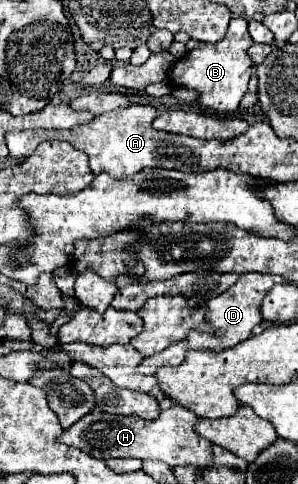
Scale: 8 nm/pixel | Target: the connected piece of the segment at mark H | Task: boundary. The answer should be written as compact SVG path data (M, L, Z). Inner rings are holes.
M172 404L168 410L162 410L160 416L152 422L136 416L116 416L106 412L90 412L78 420L72 428L60 434L60 442L80 448L82 452L94 458L138 458L138 460L160 460L172 468L180 464L210 466L212 464L212 444L194 432L198 416L190 410Z

